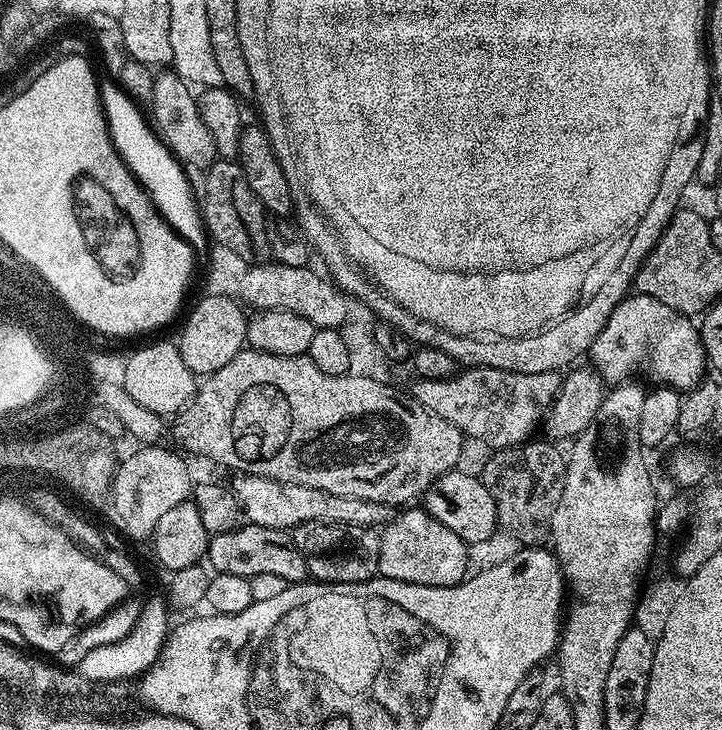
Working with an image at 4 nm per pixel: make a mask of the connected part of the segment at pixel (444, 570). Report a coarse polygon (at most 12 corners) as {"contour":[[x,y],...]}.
{"contour":[[423,507],[380,532],[379,575],[454,586],[469,545]]}

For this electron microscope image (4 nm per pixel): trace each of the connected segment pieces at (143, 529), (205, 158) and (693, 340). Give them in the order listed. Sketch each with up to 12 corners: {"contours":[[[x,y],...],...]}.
{"contours":[[[165,446],[119,461],[110,501],[132,536],[151,537],[189,499],[188,464]],[[175,70],[156,76],[155,131],[180,164],[218,157],[197,97]],[[625,295],[592,344],[612,386],[648,368],[695,388],[704,344],[689,317]]]}

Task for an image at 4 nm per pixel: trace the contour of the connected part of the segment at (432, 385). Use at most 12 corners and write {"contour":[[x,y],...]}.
{"contour":[[465,367],[411,397],[465,437],[533,439],[560,372]]}

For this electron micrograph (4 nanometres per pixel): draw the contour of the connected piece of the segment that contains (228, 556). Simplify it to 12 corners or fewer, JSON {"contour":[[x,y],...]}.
{"contour":[[244,522],[209,539],[213,573],[309,579],[283,528]]}

